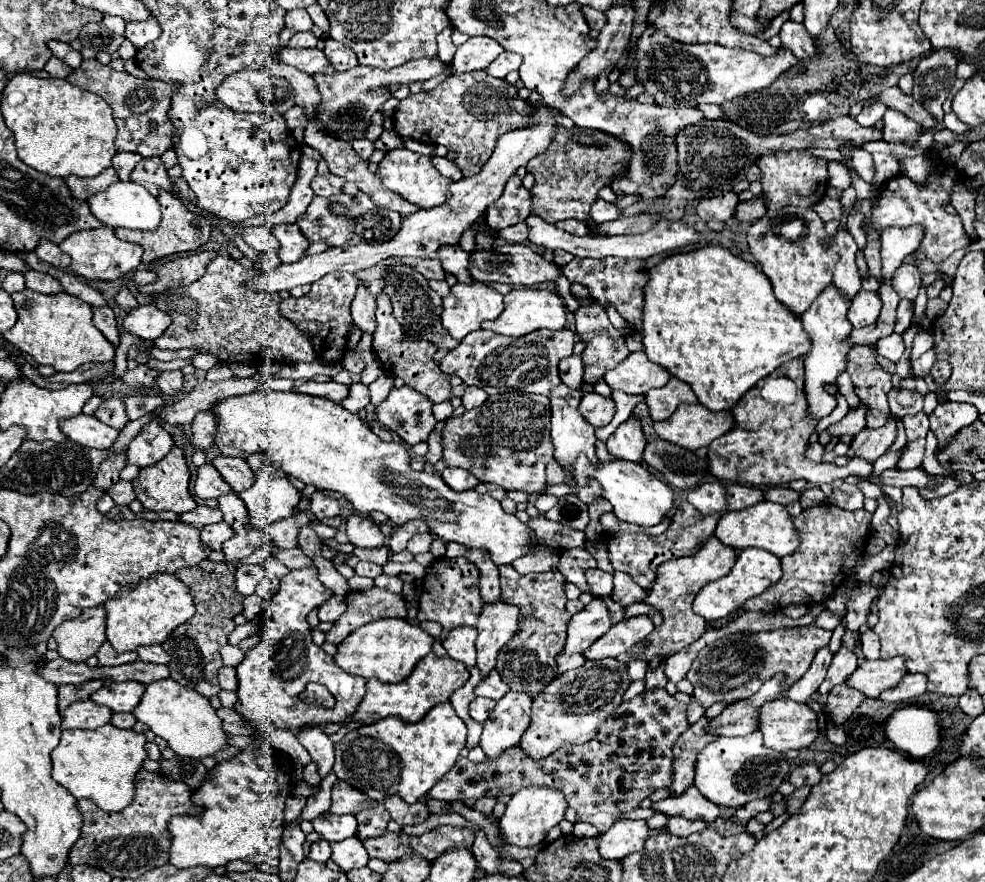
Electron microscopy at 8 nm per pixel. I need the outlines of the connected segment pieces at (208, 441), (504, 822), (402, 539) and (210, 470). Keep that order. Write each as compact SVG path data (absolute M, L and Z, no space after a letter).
M207 410L199 412L191 426L191 442L189 442L191 448L207 452L213 444L213 434L215 434L215 416L207 414Z
M529 786L519 790L507 804L505 814L499 818L499 828L501 834L505 838L505 842L521 846L521 848L529 848L529 846L537 846L545 840L547 832L559 824L563 820L563 814L567 810L567 802L563 798L563 794L557 794L551 788L541 788L541 786Z
M421 520L405 522L403 526L399 526L399 528L393 532L393 536L391 536L391 540L389 540L391 552L401 552L401 550L405 550L407 540L409 540L413 534L417 534L417 532L427 532L427 530L429 530L427 524L421 522Z
M203 464L199 470L197 482L195 482L195 494L199 498L219 498L227 492L231 492L231 488L227 486L227 482L223 480L223 476L219 474L219 470L213 464Z

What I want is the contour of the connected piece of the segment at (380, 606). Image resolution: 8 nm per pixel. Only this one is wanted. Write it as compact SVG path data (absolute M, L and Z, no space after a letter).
M371 588L367 592L349 592L347 610L325 634L327 642L341 644L359 626L379 618L405 618L405 600L389 590Z

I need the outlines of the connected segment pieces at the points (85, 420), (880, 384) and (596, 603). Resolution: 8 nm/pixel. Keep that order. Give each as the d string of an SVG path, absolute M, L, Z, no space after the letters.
M79 414L69 420L63 420L61 430L65 432L65 436L69 440L75 440L87 448L101 448L101 450L107 450L107 446L113 446L115 438L119 434L111 426L99 422L95 416L87 416L87 414Z
M853 346L847 354L847 372L853 380L855 394L869 404L869 428L879 428L889 418L887 392L893 388L891 374L887 374L875 360L875 348Z
M595 596L581 612L573 614L567 630L567 644L563 648L563 654L559 654L559 674L583 666L583 652L611 626L613 616L599 596Z

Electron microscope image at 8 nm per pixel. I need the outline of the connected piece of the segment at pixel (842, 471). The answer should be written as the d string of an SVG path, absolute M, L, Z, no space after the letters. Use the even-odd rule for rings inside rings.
M799 356L799 358L793 358L781 364L771 374L771 376L779 377L767 377L764 380L761 396L759 396L759 390L751 390L735 404L735 408L731 410L735 418L735 428L729 434L711 442L709 452L707 452L709 472L715 478L725 480L725 482L729 480L729 482L739 482L739 484L769 488L769 486L787 486L787 482L797 480L797 478L803 478L813 486L821 486L837 478L845 480L853 474L860 477L872 474L873 464L859 457L850 459L848 464L841 468L819 466L803 458L809 436L818 423L809 416L809 404L807 404L805 390L803 390L803 384L805 384L805 364L803 364L805 360L803 358L805 356ZM791 418L805 418L805 420L791 420Z

